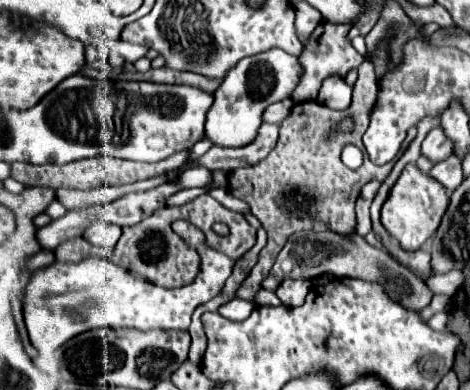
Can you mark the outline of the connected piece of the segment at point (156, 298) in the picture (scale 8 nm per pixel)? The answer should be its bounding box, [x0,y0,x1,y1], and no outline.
[23,220,235,352]

